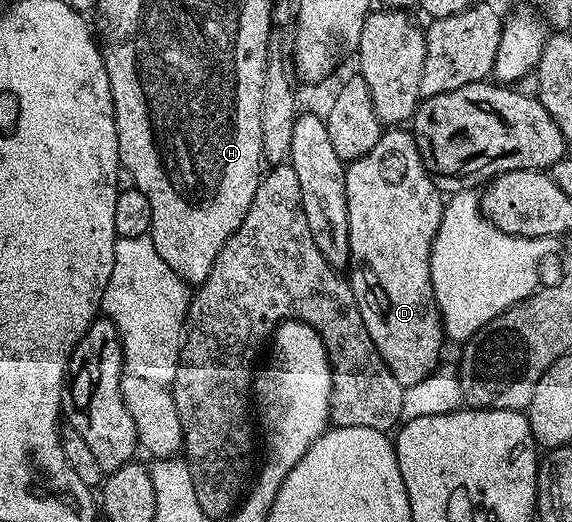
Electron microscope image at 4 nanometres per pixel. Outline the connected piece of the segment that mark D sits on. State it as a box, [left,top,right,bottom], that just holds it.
[345,126,447,389]

